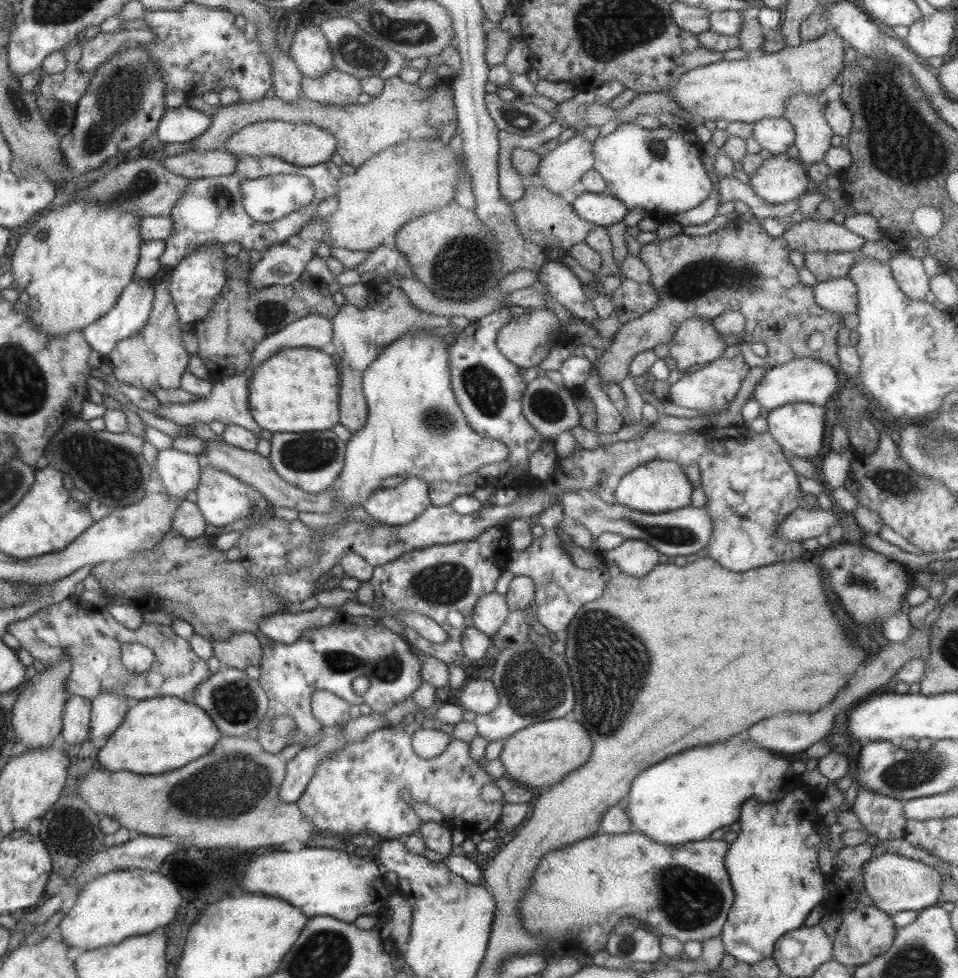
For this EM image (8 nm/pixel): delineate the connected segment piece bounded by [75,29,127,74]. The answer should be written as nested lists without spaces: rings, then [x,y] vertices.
[[[127,30],[99,31],[91,38],[81,39],[81,56],[76,62],[77,70],[92,74],[94,70],[118,52],[127,43]]]

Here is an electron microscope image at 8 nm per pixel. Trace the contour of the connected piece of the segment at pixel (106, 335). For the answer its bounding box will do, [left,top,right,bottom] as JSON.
[80,278,155,356]

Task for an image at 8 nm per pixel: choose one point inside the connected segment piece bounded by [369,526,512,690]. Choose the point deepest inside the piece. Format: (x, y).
(443, 582)

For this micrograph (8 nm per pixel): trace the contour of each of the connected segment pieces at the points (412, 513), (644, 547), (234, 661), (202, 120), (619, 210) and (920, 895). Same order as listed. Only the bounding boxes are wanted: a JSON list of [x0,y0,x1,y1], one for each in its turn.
[[360,477,431,525],[598,539,659,578],[212,633,262,670],[156,104,210,143],[571,191,628,227],[861,851,941,916]]

